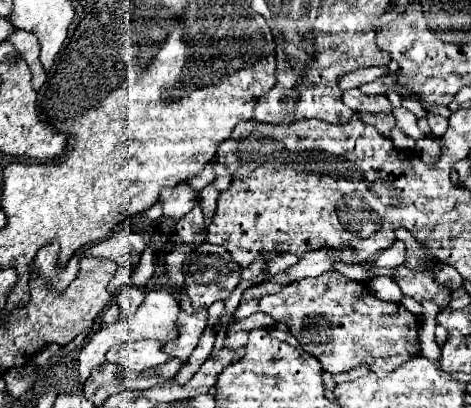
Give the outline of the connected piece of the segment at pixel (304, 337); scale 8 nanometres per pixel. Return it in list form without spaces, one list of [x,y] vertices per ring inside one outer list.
[[[334,270],[316,278],[302,278],[300,282],[284,286],[274,296],[264,296],[260,310],[276,322],[286,322],[300,346],[316,356],[330,374],[348,372],[362,362],[376,376],[384,378],[420,354],[418,320],[414,314],[404,310],[402,304],[382,302],[370,296],[364,284],[348,280]]]

